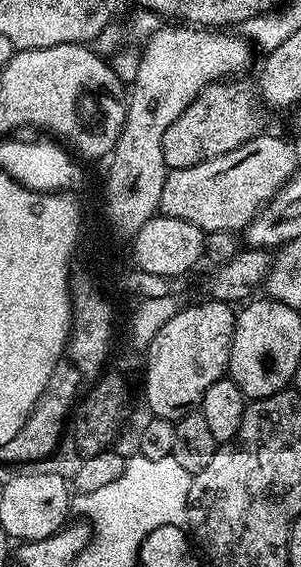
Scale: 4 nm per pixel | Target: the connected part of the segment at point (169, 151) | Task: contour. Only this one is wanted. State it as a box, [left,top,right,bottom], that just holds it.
[163,77,264,169]

